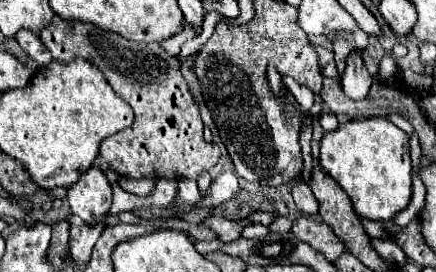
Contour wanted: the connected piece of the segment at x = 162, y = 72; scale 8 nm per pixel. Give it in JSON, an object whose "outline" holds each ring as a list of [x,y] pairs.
{"outline":[[[60,17],[52,19],[52,25],[40,33],[42,43],[52,53],[52,57],[60,63],[70,63],[74,59],[84,59],[96,65],[114,93],[118,93],[132,109],[134,109],[134,123],[110,137],[106,137],[100,145],[100,155],[106,159],[108,167],[116,171],[120,177],[128,179],[198,179],[202,171],[210,171],[220,161],[220,149],[216,143],[206,143],[202,137],[204,123],[200,119],[198,105],[188,91],[186,79],[180,73],[180,61],[164,51],[158,43],[134,43],[114,35],[110,31],[102,31],[88,23],[78,21],[64,21]]]}

